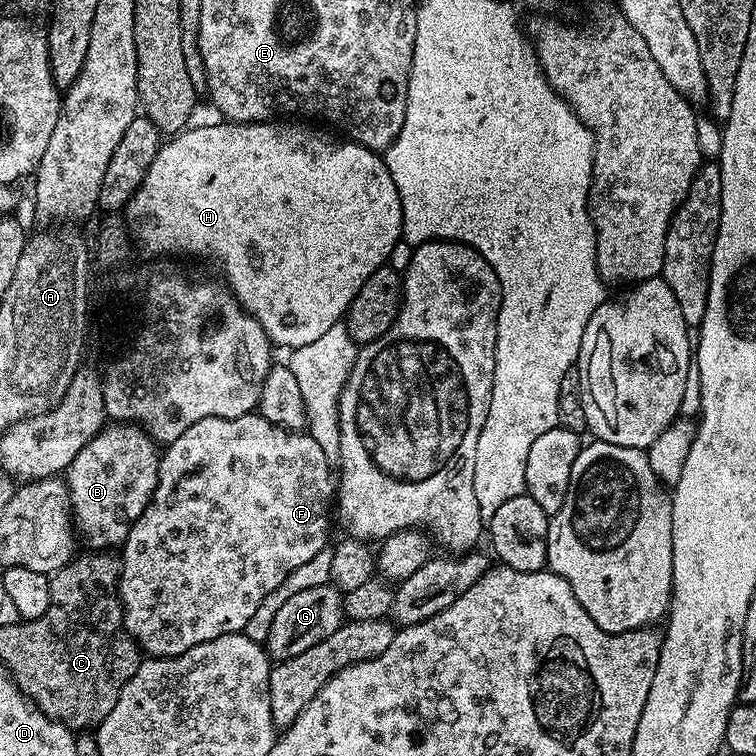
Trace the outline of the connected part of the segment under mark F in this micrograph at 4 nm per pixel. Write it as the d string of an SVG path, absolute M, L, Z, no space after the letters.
M259 414L238 418L202 418L194 422L177 440L163 449L158 470L158 482L152 500L132 523L122 545L120 565L120 605L124 608L124 628L149 657L177 656L195 644L210 642L231 632L243 633L244 627L262 602L275 588L288 580L292 570L310 562L328 544L328 515L334 512L334 468L328 464L322 449L304 430L283 428Z

